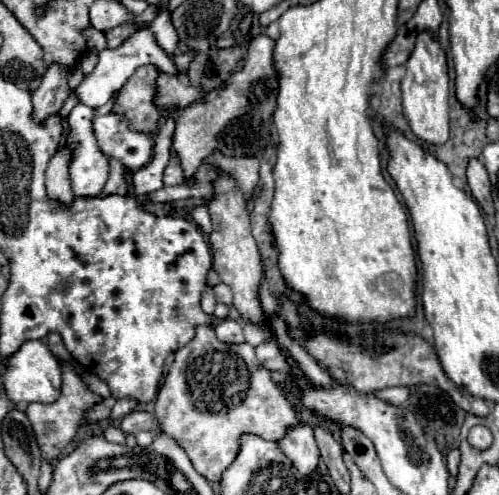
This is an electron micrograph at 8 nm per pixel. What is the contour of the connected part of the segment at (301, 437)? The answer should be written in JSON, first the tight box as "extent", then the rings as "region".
{"extent":[279,424,319,476],"region":[[[305,424],[287,428],[285,436],[279,440],[279,448],[303,476],[309,476],[311,472],[317,470],[319,450],[313,438],[313,428]]]}

